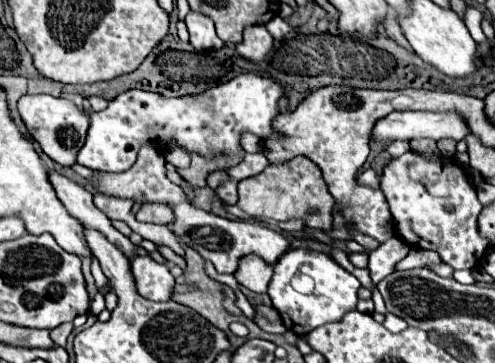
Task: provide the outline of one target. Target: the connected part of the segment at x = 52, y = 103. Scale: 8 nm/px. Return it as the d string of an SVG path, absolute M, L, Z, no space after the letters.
M23 95L19 99L17 107L19 107L21 119L25 121L29 133L41 145L41 149L55 163L59 163L63 167L71 167L87 137L89 117L81 109L77 109L77 105L73 101L63 99L63 97L51 97L51 95Z

